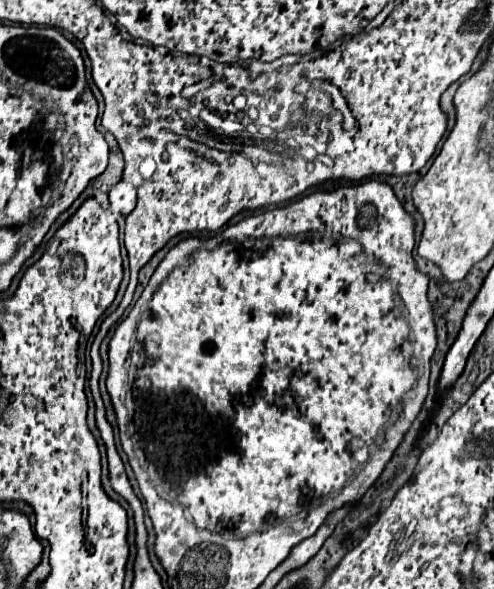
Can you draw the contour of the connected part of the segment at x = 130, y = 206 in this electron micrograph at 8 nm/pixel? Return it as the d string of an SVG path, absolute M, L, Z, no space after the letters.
M116 183L110 193L108 193L108 199L110 199L110 209L116 213L116 215L122 215L126 217L128 213L134 211L136 207L136 189L130 185L130 183Z

